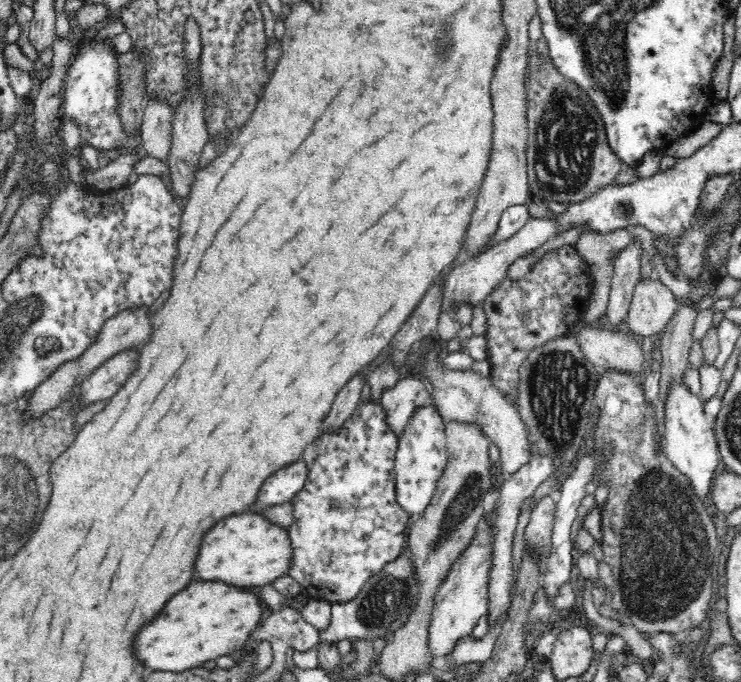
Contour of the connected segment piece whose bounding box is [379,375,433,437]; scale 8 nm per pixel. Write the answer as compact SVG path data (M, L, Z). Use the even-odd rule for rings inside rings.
M407 375L392 388L382 391L379 402L386 411L386 421L396 436L402 435L410 417L420 407L433 404L433 396L421 377Z

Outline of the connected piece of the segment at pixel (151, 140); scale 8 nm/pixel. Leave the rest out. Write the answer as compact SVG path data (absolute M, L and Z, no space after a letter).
M150 97L145 103L143 121L140 126L141 148L148 157L167 161L172 143L172 121L175 108L162 99Z

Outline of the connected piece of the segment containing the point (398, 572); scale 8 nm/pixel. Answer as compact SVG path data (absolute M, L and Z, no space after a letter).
M402 552L394 560L385 564L375 572L362 586L362 590L352 600L333 603L331 606L330 625L319 634L319 642L334 642L344 639L372 641L372 645L380 647L382 643L393 640L394 634L406 620L410 618L416 600L418 600L418 575L414 569L414 561L407 552Z

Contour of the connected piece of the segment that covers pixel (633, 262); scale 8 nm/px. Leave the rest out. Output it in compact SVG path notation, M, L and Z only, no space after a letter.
M633 239L613 259L613 278L606 312L614 328L626 329L622 320L627 317L634 288L639 282L642 253L642 244Z

